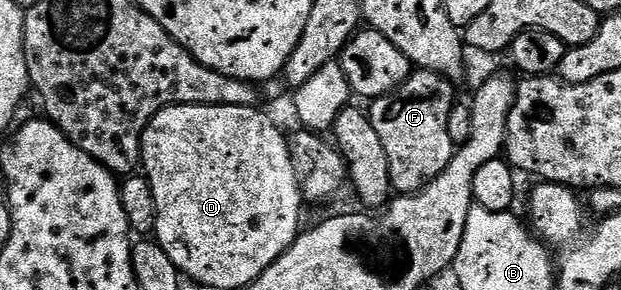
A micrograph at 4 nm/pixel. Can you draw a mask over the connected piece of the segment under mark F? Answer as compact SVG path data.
M414 69L395 91L389 91L387 95L382 95L369 104L368 114L372 129L376 129L380 142L384 145L384 153L388 153L390 185L398 195L411 195L414 191L424 189L424 185L440 177L448 161L452 161L456 145L452 137L448 137L448 113L456 102L454 87L455 84L444 75Z

